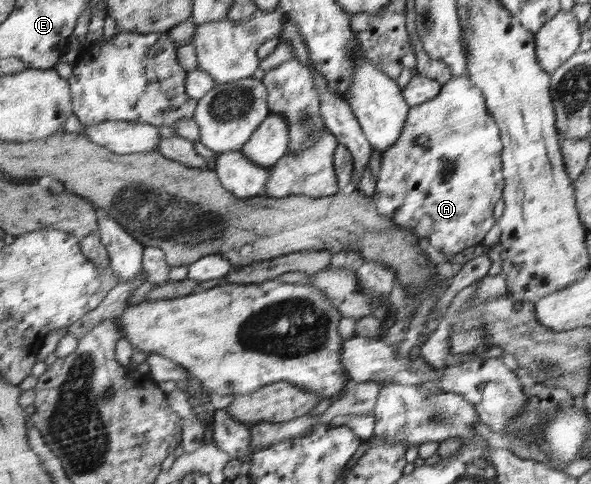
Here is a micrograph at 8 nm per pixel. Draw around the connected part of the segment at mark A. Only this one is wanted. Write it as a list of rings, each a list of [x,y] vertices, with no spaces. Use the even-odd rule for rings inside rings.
[[[465,69],[462,75],[458,77],[451,77],[445,84],[441,85],[440,93],[417,106],[411,106],[408,110],[408,118],[405,119],[404,130],[401,131],[400,138],[396,143],[393,143],[385,152],[381,154],[381,169],[379,171],[379,178],[376,182],[376,189],[374,190],[371,200],[376,201],[377,213],[381,216],[392,220],[393,224],[401,230],[409,230],[421,240],[421,238],[428,238],[429,244],[434,248],[441,250],[447,256],[458,254],[465,251],[467,248],[479,245],[483,241],[483,236],[489,232],[489,228],[493,226],[495,218],[493,218],[493,208],[495,204],[501,200],[501,190],[503,190],[503,174],[501,174],[501,136],[499,130],[493,122],[494,118],[489,116],[487,101],[484,97],[484,92],[473,84],[470,79],[468,70]]]

